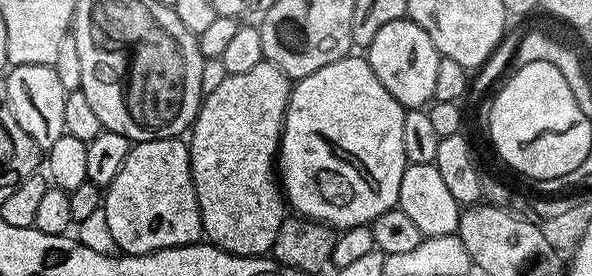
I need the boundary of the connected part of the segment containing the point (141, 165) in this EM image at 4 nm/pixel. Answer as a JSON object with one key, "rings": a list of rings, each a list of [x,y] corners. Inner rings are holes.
{"rings":[[[179,137],[134,144],[125,157],[125,165],[121,165],[117,177],[113,177],[111,184],[106,187],[101,207],[105,211],[109,230],[113,233],[113,240],[122,254],[148,255],[161,249],[200,242],[204,238],[203,221],[193,185],[190,146]]]}

